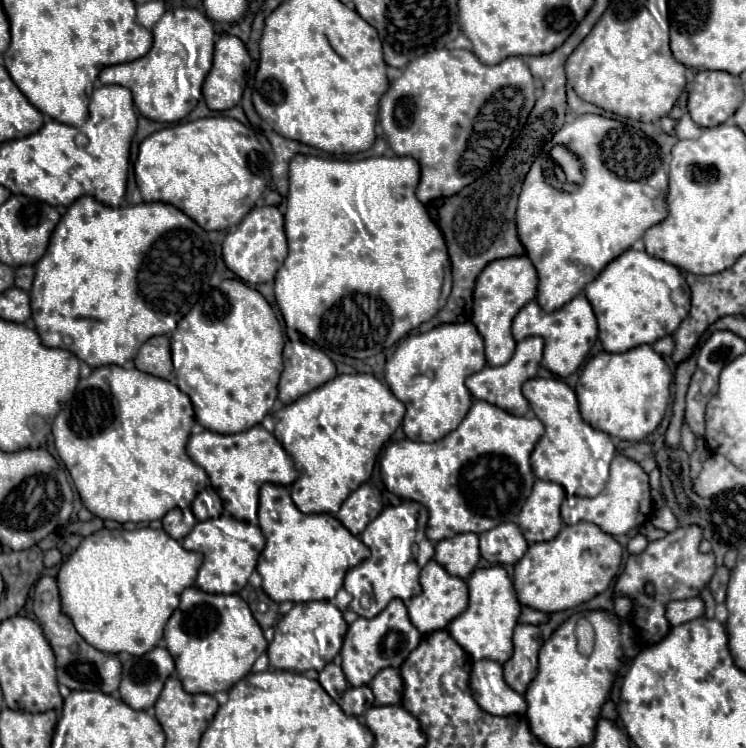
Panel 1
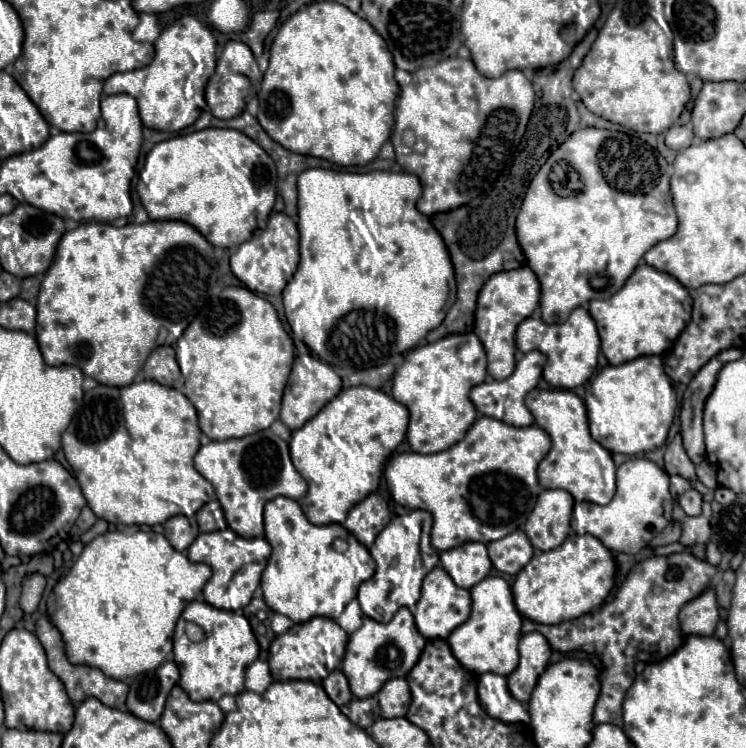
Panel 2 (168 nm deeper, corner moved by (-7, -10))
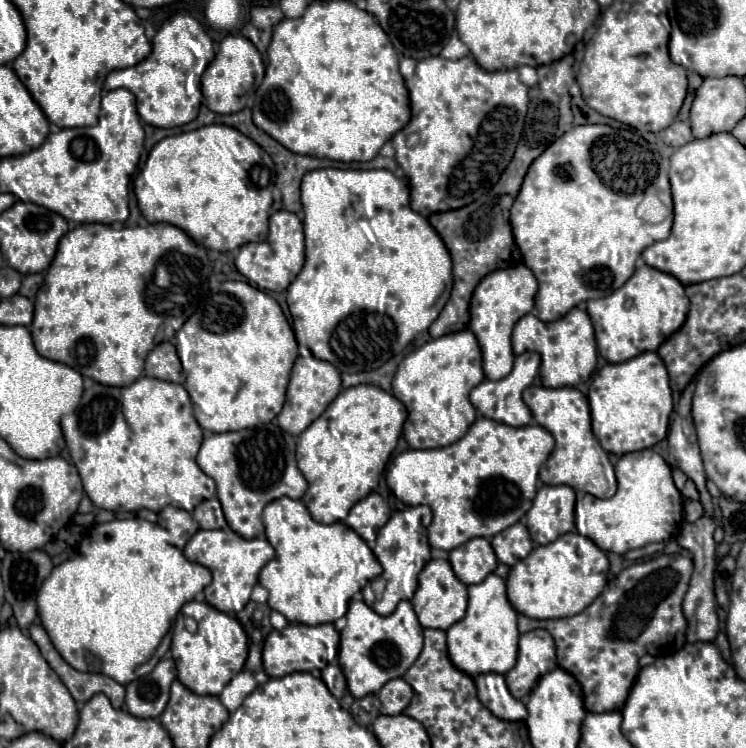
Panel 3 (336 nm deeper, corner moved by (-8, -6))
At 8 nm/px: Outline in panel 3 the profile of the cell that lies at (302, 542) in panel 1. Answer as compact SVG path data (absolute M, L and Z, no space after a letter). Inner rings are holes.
M280 497L268 503L262 521L276 557L262 567L260 585L270 593L270 609L280 611L288 621L320 625L344 617L352 595L382 573L378 559L364 539L344 523L316 523L298 499Z

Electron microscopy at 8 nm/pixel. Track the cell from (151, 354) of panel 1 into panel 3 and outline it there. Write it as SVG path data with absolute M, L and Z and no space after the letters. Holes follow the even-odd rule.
M168 341L156 345L148 353L144 373L148 377L156 377L156 379L164 379L164 381L172 381L172 383L178 384L182 384L186 378L182 365L180 365L180 359L176 355L176 349Z

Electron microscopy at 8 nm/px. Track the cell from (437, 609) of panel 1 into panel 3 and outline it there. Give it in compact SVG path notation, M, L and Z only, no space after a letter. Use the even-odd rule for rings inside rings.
M432 559L418 577L418 589L412 599L412 607L418 615L418 621L426 629L446 631L450 625L460 621L468 607L468 587L456 579L450 563L446 559Z

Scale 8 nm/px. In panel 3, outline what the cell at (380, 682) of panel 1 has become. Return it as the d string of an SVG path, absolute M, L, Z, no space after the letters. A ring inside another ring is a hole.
M398 677L398 679L390 679L380 689L378 695L382 701L382 713L384 715L400 715L408 707L414 691L402 677Z

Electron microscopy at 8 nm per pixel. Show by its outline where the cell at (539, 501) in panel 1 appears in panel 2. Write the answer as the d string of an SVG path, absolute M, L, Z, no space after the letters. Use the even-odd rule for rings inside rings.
M545 489L525 523L525 535L541 551L559 547L569 535L573 497L562 489Z

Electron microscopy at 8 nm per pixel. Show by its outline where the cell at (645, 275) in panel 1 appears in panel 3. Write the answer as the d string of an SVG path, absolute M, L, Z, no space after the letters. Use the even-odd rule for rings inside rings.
M642 265L612 295L590 299L586 311L596 329L600 355L610 363L622 363L644 351L656 351L664 339L680 329L688 315L688 307L690 303L684 293L684 285L674 275Z

